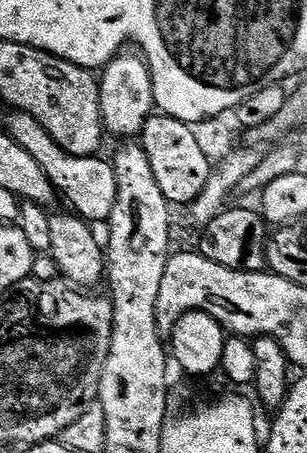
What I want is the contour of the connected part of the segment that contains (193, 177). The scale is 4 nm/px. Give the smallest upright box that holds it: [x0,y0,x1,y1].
[140,113,210,203]

